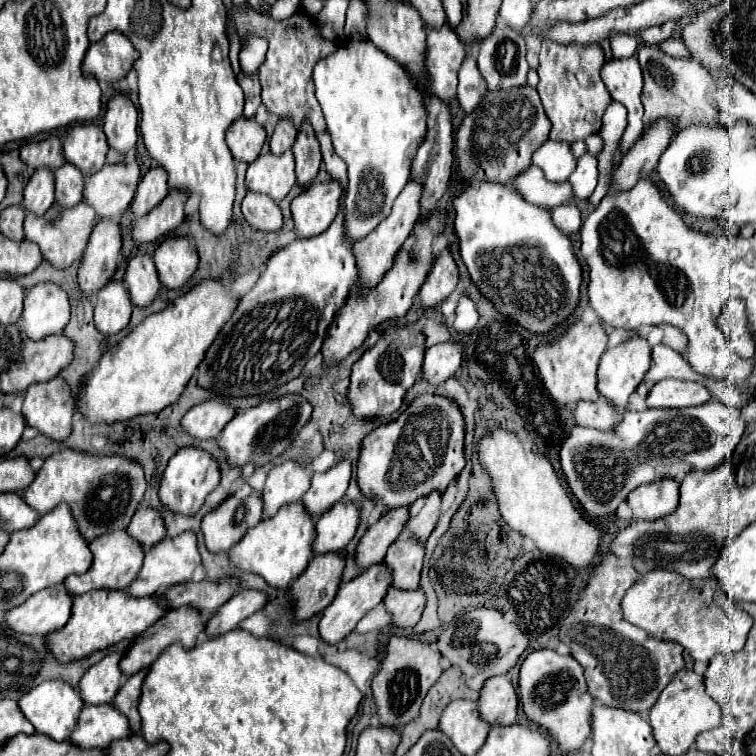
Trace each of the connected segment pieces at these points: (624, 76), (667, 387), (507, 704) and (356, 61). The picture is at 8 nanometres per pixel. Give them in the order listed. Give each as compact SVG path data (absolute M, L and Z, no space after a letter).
M635 56L609 60L601 68L601 80L605 82L607 92L615 102L621 102L629 112L629 126L619 142L619 152L625 154L643 132L643 104L641 104L641 88L643 74Z
M661 380L647 396L649 408L687 408L699 406L711 398L709 390L697 382Z
M493 676L485 680L479 690L477 710L481 720L491 726L509 726L517 718L517 694L507 676Z
M349 40L347 44L341 44L335 54L317 62L313 70L313 80L317 88L317 100L323 108L327 128L333 138L335 152L347 162L349 168L349 182L343 202L345 236L347 240L357 242L389 216L395 198L409 180L411 160L415 158L415 152L427 132L427 112L423 106L423 94L415 92L409 74L393 58L385 56L385 52L375 48L371 40Z

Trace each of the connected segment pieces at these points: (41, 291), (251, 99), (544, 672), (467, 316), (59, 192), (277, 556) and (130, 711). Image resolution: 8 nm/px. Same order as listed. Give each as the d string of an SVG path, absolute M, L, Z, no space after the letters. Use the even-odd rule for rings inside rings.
M43 282L25 294L19 328L23 328L23 336L31 340L43 340L47 336L61 334L69 314L69 300L61 286Z
M239 74L237 82L239 82L239 86L243 88L243 94L245 94L245 112L243 112L243 116L245 118L253 118L255 112L257 112L257 108L261 106L259 78L257 78L257 74L253 74L253 76Z
M555 650L531 652L519 670L519 702L527 720L545 728L557 740L563 754L579 750L591 734L593 698L587 692L581 664L569 654L561 656Z
M461 294L459 296L459 306L457 306L457 312L455 312L455 322L453 322L455 332L471 334L477 320L479 320L479 314L475 310L475 304L465 294Z
M63 164L63 168L57 168L53 172L55 176L55 202L61 208L71 208L81 202L81 190L83 190L83 174L79 168L71 164Z
M301 502L287 504L277 512L277 516L261 520L257 526L249 528L249 532L239 540L239 544L229 550L231 564L243 572L265 578L265 582L273 588L285 590L313 558L311 542L315 536L315 522L311 520L311 516L307 516L307 512L303 512L301 506Z
M141 670L137 674L133 674L125 686L117 692L113 706L119 708L119 712L123 712L123 716L127 716L129 724L131 724L131 734L139 734L141 732L141 716L137 712L137 704L139 704L139 696L141 696L141 684L145 678L147 670Z

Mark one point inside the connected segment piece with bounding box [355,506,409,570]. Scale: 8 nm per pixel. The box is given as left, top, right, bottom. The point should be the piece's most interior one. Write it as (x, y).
(372, 547)

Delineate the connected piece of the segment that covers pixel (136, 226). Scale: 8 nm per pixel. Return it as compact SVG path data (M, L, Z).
M171 190L159 206L155 206L149 214L133 222L133 230L131 230L133 240L141 244L149 244L163 236L169 236L183 222L185 202L187 202L187 194L179 190Z

